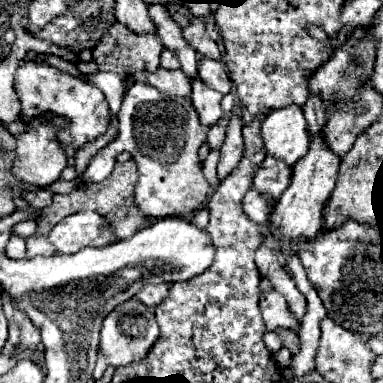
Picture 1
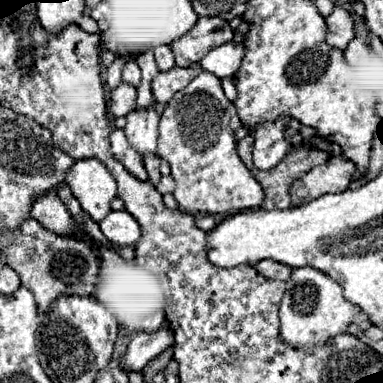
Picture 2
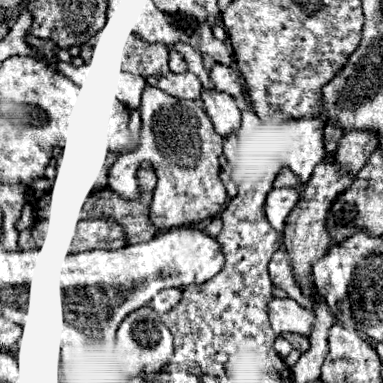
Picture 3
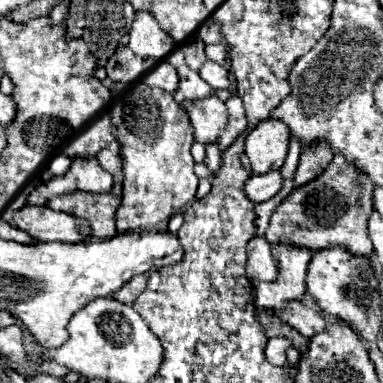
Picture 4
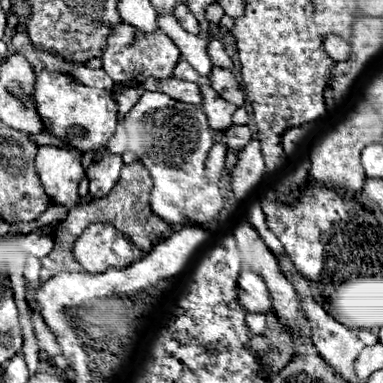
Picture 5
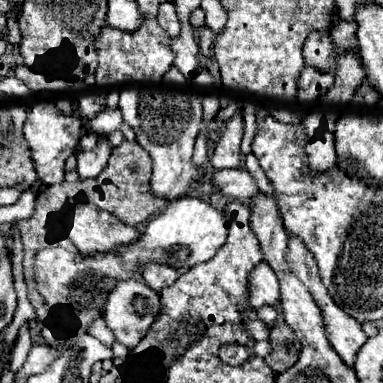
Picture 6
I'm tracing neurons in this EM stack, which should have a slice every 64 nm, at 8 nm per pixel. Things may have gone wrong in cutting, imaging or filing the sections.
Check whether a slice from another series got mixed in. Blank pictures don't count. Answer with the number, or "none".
none

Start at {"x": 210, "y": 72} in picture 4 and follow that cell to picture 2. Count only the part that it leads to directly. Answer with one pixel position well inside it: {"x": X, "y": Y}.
{"x": 121, "y": 98}

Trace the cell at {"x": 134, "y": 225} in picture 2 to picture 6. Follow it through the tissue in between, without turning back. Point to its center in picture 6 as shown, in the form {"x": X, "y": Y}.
{"x": 237, "y": 183}

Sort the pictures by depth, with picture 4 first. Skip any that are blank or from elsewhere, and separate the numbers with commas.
4, 2, 3, 1, 5, 6

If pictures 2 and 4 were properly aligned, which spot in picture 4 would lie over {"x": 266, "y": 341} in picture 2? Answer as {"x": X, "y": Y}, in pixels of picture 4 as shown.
{"x": 172, "y": 352}

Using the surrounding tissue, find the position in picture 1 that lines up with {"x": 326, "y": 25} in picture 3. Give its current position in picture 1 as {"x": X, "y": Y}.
{"x": 307, "y": 20}

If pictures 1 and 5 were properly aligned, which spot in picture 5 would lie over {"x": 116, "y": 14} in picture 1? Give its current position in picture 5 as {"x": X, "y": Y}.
{"x": 125, "y": 21}

